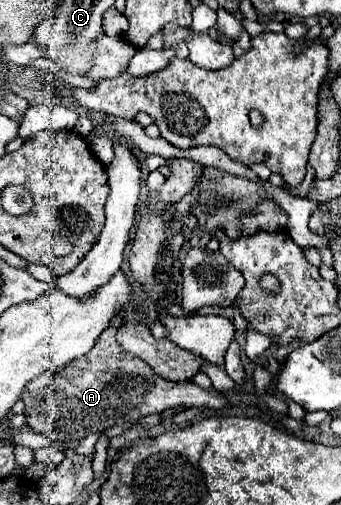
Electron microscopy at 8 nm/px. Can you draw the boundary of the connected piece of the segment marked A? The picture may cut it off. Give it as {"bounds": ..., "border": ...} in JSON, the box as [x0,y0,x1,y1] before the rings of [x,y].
{"bounds":[20,326,228,444],"border":[[[108,326],[86,356],[72,360],[58,372],[40,374],[24,388],[20,398],[26,404],[24,416],[32,430],[44,432],[44,436],[56,444],[66,440],[80,440],[88,434],[104,432],[118,422],[134,422],[142,416],[160,414],[174,406],[222,408],[228,402],[228,394],[206,392],[190,380],[168,382],[160,378],[144,360],[124,352],[114,336],[116,326]]]}

